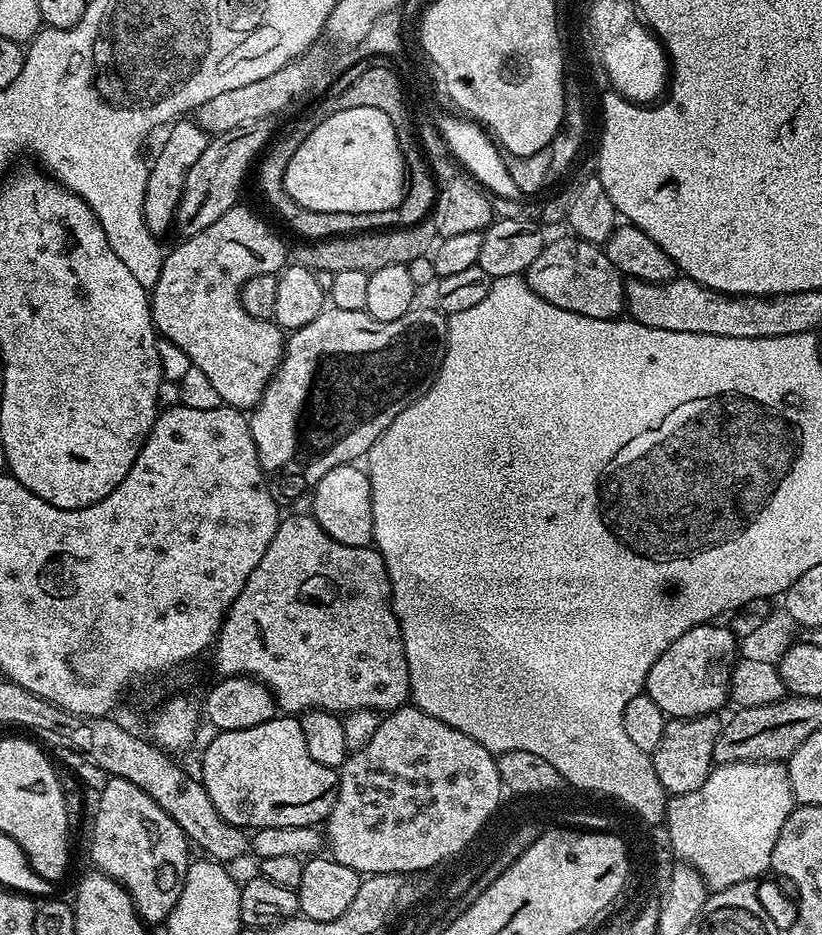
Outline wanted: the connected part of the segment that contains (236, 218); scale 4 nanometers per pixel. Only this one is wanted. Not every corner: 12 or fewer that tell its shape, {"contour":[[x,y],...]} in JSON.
{"contour":[[243,206],[165,255],[152,323],[251,410],[286,336],[246,314],[289,259]]}

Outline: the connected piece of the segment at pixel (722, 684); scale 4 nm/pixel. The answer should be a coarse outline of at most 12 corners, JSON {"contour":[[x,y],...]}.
{"contour":[[686,630],[650,666],[644,692],[665,717],[729,703],[738,638]]}

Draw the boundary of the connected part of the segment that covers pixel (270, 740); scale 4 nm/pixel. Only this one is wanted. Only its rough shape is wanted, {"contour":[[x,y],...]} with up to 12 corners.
{"contour":[[295,715],[216,732],[198,779],[226,823],[316,826],[340,773]]}

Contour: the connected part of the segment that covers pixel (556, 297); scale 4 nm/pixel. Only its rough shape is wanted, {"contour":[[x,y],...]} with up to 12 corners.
{"contour":[[549,239],[530,290],[586,318],[617,319],[626,280],[603,247]]}

